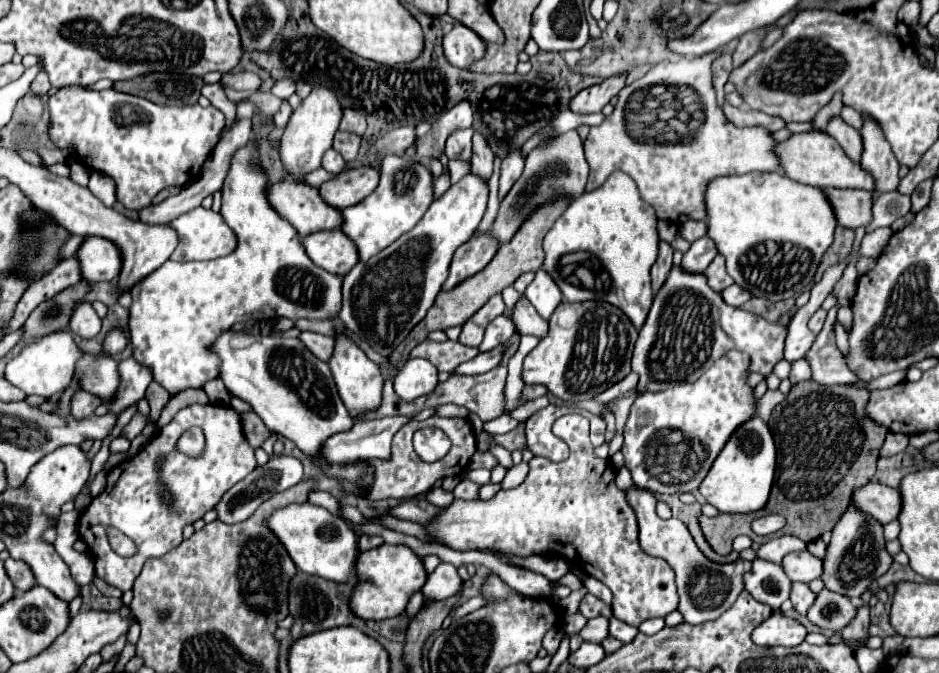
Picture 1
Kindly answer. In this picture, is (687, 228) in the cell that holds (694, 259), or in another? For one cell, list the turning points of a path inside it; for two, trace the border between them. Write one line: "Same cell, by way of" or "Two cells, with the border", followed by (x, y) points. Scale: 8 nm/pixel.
Two cells, with the border (692, 244), (694, 243), (694, 241), (700, 239), (700, 237), (707, 236)

